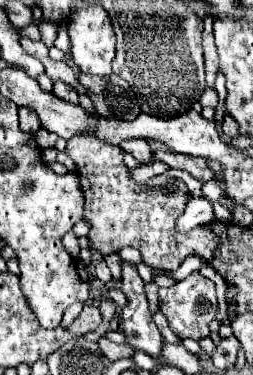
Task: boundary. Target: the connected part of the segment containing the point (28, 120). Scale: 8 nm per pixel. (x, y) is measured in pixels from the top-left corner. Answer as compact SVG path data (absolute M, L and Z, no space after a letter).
M20 108L18 114L20 114L20 130L22 130L22 132L34 136L34 134L42 128L36 112L32 112L31 108Z

